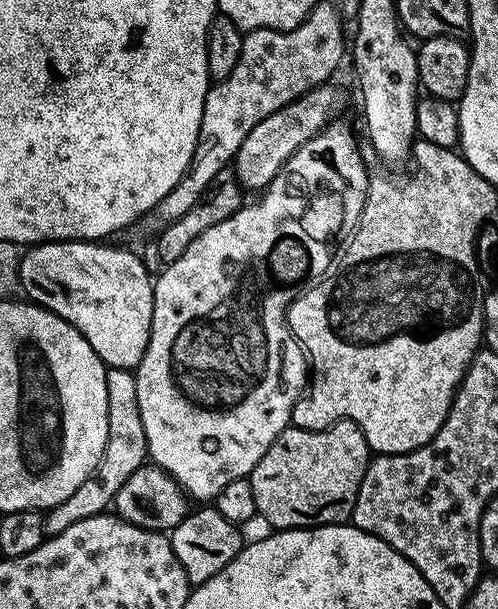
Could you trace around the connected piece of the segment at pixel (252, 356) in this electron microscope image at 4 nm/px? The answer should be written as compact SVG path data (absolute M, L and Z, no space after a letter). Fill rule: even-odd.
M338 121L330 122L329 126L323 128L323 130L315 137L311 137L311 141L307 141L307 145L303 145L297 152L294 153L290 159L283 165L283 169L273 180L270 181L268 187L265 188L261 199L258 203L250 205L243 205L240 209L234 213L231 217L227 217L227 221L219 221L219 225L211 225L211 229L207 229L207 233L203 233L199 237L195 237L195 241L191 241L191 245L187 245L187 253L183 253L183 257L179 257L179 261L168 264L160 272L161 276L156 276L153 284L153 316L151 317L151 337L147 341L147 349L143 353L143 361L139 366L135 368L135 374L137 377L137 389L139 391L139 417L143 419L143 433L147 435L147 449L149 450L148 458L151 460L152 466L162 467L165 472L168 473L172 479L177 482L181 490L185 492L186 496L190 500L196 501L213 501L216 500L220 489L223 489L224 485L227 485L229 481L235 481L246 478L250 472L253 471L254 466L263 457L267 449L275 441L275 437L279 433L285 431L290 426L293 417L294 405L291 403L291 393L279 393L279 385L277 385L277 363L278 354L286 346L285 339L287 340L287 324L285 321L285 312L289 309L289 304L297 298L298 295L302 295L308 287L313 286L318 282L330 270L329 267L329 247L325 242L333 235L333 227L345 226L346 229L352 229L356 227L359 217L363 213L363 205L365 204L365 194L369 188L369 181L371 178L370 172L365 172L365 161L361 157L361 151L357 148L357 139L353 136L353 131L349 127L344 127L343 124L337 123ZM309 235L313 235L313 239L317 243L309 243Z

